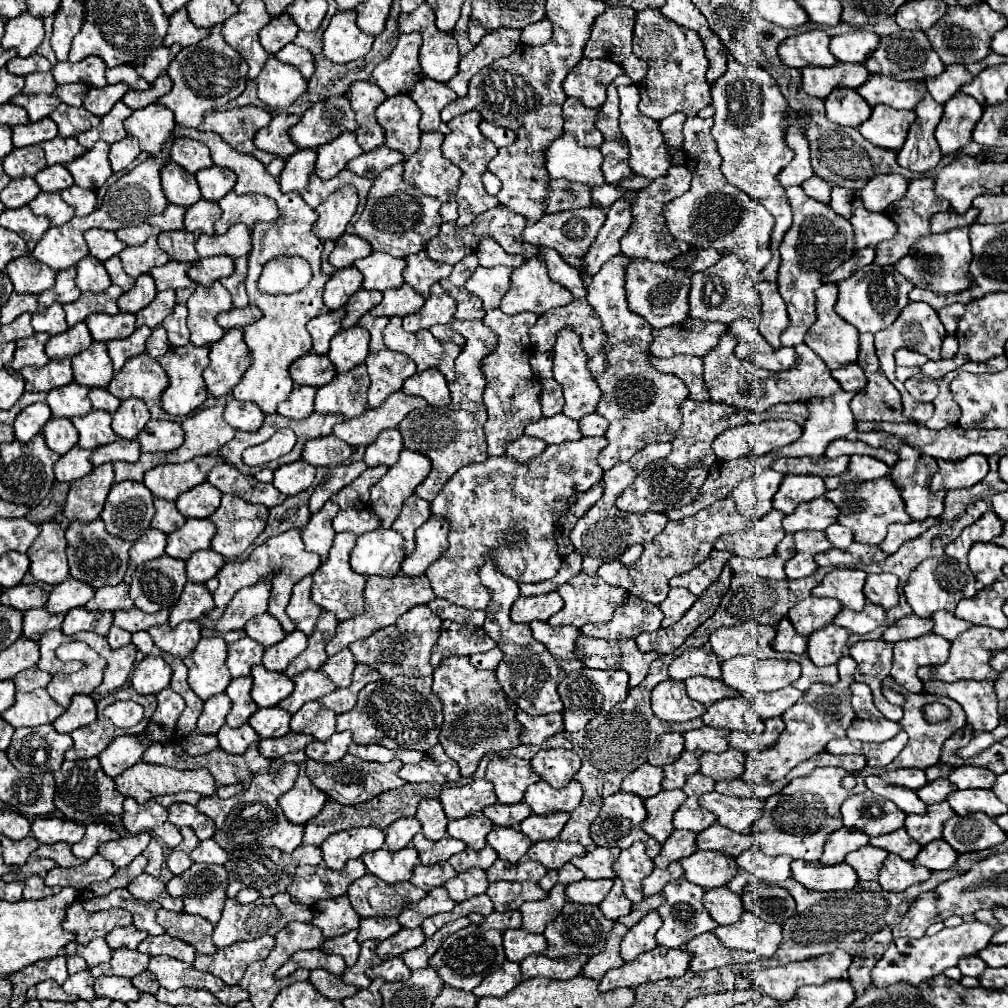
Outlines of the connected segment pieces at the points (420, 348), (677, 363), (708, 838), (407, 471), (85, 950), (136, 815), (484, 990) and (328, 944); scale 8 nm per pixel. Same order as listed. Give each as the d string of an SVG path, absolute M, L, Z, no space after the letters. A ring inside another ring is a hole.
M390 317L390 323L384 329L384 345L392 351L408 355L418 365L418 371L438 367L448 381L454 379L452 369L460 347L446 341L438 343L428 329L408 333L402 327L402 317Z
M680 355L680 357L668 357L668 359L656 359L656 357L648 357L650 363L654 365L654 369L658 369L660 373L670 373L676 375L684 381L684 385L690 391L690 399L694 401L708 401L708 389L704 385L704 377L702 377L702 359L700 357L688 357L688 355Z
M714 823L706 831L700 831L696 837L698 849L714 849L728 857L738 857L742 851L746 851L752 845L750 833L734 833L728 827L722 827L720 823Z
M402 449L396 465L388 469L388 473L372 487L370 507L382 519L382 527L390 529L394 519L400 513L400 505L414 489L428 477L432 463L426 455Z
M104 939L90 941L88 945L80 945L80 943L72 941L64 951L70 953L70 955L80 955L80 957L84 957L84 961L88 963L88 967L102 965L102 963L106 963L106 961L112 957L112 949L108 947L108 943L106 943Z
M128 797L124 801L124 813L122 813L122 821L124 827L130 833L138 833L138 831L148 831L150 835L154 835L156 839L160 839L164 845L168 845L170 849L180 845L180 831L178 827L174 827L168 821L168 813L162 805L158 805L154 799L150 799L148 803L138 805L136 799Z
M504 961L496 973L490 973L484 977L484 981L472 991L476 997L492 995L492 997L504 997L508 991L512 991L522 981L520 965L512 961Z
M348 931L348 933L340 935L340 937L324 939L324 943L320 945L320 951L324 951L324 953L338 953L338 955L344 957L346 965L352 967L356 963L356 959L358 959L358 949L360 949L360 945L356 941L356 935L358 935L356 931ZM340 951L350 951L350 963L348 963L348 953L340 953Z

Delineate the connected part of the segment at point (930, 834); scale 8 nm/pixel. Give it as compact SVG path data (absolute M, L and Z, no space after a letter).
M942 801L940 805L928 805L926 815L908 815L904 829L914 841L926 845L942 837L942 825L950 817L954 817L954 811L946 801Z

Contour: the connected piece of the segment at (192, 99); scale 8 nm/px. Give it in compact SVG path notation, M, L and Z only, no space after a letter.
M214 27L206 39L198 45L186 47L178 53L178 57L170 63L168 75L174 83L172 91L158 99L158 103L166 105L174 111L174 121L186 127L200 127L202 117L214 109L220 109L228 101L236 99L246 89L248 63L222 39L222 29Z

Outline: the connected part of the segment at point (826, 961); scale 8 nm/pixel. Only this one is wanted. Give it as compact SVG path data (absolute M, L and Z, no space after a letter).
M834 951L828 955L820 955L820 957L810 957L804 961L796 961L796 963L788 963L782 967L770 967L770 969L756 969L752 973L752 981L760 987L760 991L764 995L770 995L772 999L778 1001L788 1001L796 995L796 989L802 985L822 985L828 979L842 979L848 971L852 963L852 957L848 957L848 953L844 951Z

